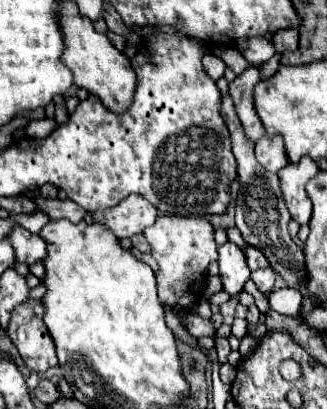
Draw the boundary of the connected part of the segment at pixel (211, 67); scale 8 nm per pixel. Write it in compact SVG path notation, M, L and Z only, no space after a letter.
M205 54L203 56L203 66L205 66L205 72L213 78L213 80L219 80L223 76L223 70L225 70L225 62L221 58L217 58L215 54Z

